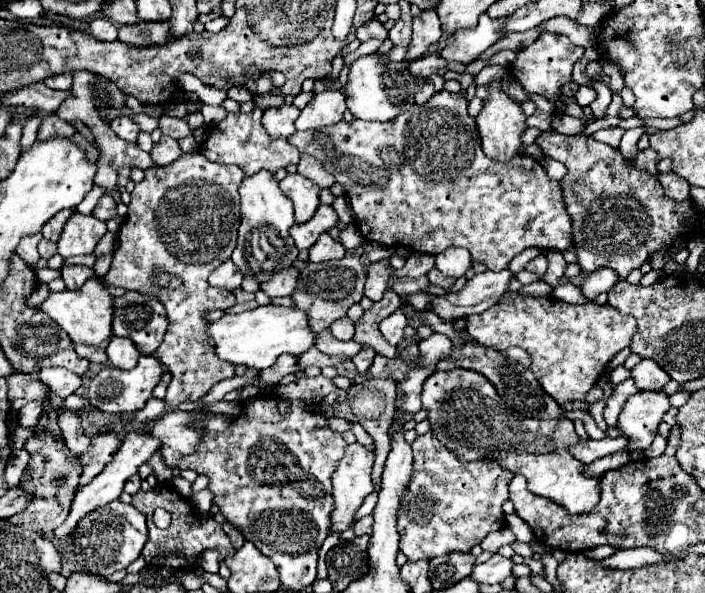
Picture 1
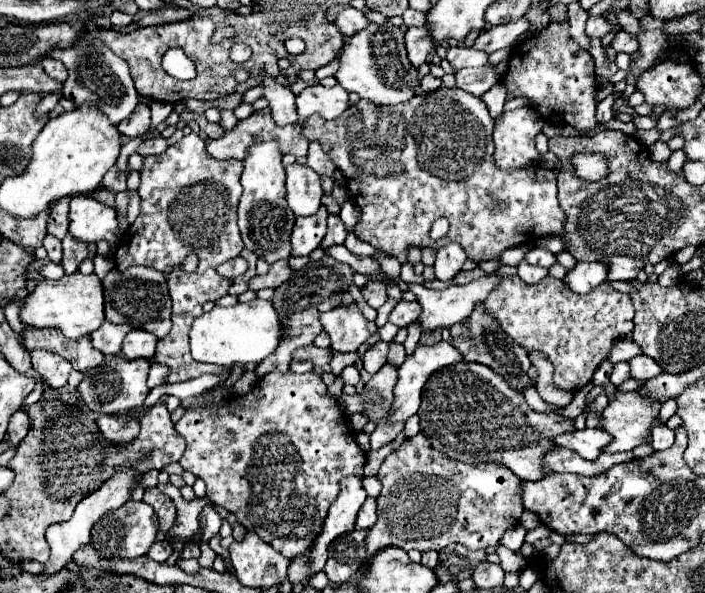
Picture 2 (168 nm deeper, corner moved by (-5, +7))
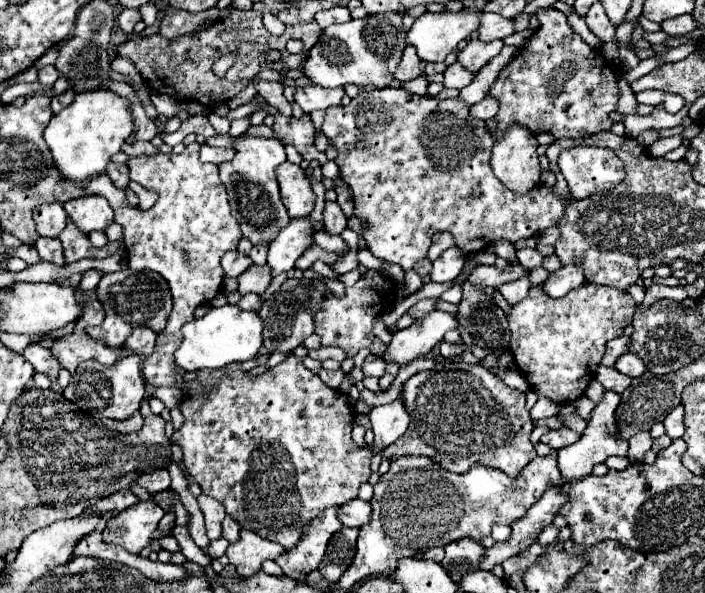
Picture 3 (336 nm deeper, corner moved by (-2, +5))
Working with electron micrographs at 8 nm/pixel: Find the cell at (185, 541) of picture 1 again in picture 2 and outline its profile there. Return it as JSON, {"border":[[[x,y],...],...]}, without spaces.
{"border":[[[157,487],[147,489],[145,495],[143,495],[143,501],[149,503],[155,509],[155,513],[159,517],[159,531],[167,533],[175,525],[175,521],[177,521],[175,519],[175,505],[173,505],[173,501],[167,495],[159,493]]]}

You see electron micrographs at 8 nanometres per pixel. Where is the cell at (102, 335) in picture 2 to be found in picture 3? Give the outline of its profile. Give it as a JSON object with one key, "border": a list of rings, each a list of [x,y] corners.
{"border":[[[104,305],[104,321],[96,327],[86,327],[86,333],[94,339],[100,339],[112,347],[120,347],[124,345],[126,337],[132,333],[132,327],[128,327],[128,323],[116,315],[116,311],[108,305]]]}

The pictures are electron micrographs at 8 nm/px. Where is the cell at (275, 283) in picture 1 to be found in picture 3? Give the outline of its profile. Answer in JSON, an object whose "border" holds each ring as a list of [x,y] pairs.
{"border":[[[252,265],[238,277],[238,291],[242,295],[246,295],[246,293],[258,293],[260,295],[266,291],[270,281],[272,281],[272,273],[270,273],[268,265],[262,265],[262,267]]]}

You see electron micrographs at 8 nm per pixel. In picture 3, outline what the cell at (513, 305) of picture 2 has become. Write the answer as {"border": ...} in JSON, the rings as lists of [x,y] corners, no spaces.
{"border":[[[584,283],[562,299],[542,295],[542,285],[532,287],[508,315],[512,333],[510,349],[516,367],[534,391],[558,405],[572,403],[584,395],[584,389],[594,379],[606,341],[622,335],[624,327],[632,323],[634,311],[636,303],[628,293],[606,285]]]}

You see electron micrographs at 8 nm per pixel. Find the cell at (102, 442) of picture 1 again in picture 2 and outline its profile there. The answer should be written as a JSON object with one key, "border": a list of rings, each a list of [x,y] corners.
{"border":[[[101,415],[97,419],[101,435],[113,445],[129,445],[139,435],[139,419],[125,415]]]}

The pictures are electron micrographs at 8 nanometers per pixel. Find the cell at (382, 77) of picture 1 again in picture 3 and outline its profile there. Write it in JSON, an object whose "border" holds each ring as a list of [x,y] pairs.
{"border":[[[394,11],[366,15],[364,19],[352,19],[344,25],[332,25],[322,29],[320,39],[308,51],[300,71],[320,87],[342,87],[346,83],[354,83],[358,87],[376,85],[384,89],[392,81],[392,71],[402,59],[402,51],[406,47],[404,39],[406,31],[402,27],[402,13]]]}

